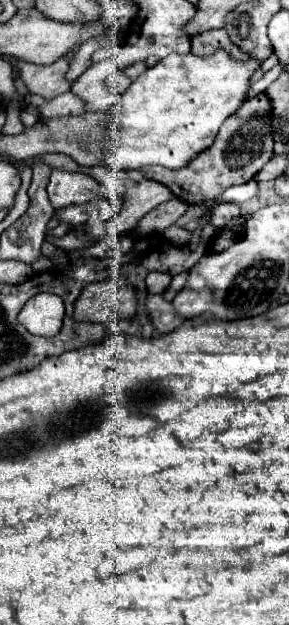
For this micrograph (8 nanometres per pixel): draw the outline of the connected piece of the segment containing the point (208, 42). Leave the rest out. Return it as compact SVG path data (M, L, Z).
M222 28L206 30L206 32L192 38L192 52L194 54L204 56L204 54L210 54L210 50L216 50L216 48L224 48L230 54L238 56L240 60L242 60L242 56L246 56L246 54L242 54L242 50L238 50L238 48L234 48L234 44L230 44L230 38L228 38L226 30L222 30Z

